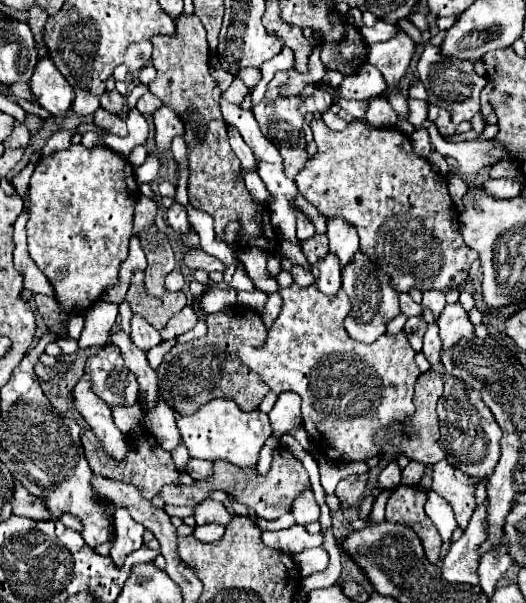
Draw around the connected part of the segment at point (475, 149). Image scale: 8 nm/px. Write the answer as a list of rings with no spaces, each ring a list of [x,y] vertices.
[[[430,132],[430,140],[436,152],[450,156],[460,164],[460,172],[470,172],[470,182],[476,180],[476,174],[484,166],[492,166],[500,160],[510,160],[510,154],[504,144],[498,140],[464,140],[448,142],[438,132]]]

